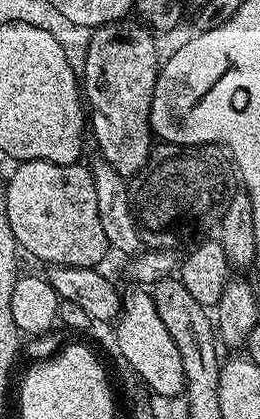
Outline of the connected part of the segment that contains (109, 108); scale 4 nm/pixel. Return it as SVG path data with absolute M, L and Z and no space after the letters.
M134 18L117 20L93 29L89 33L90 45L86 48L86 65L80 68L80 84L84 89L84 100L88 105L88 128L94 132L101 159L122 177L133 178L146 165L152 147L150 130L150 107L156 78L160 71L160 56L154 45L155 33L147 25Z

